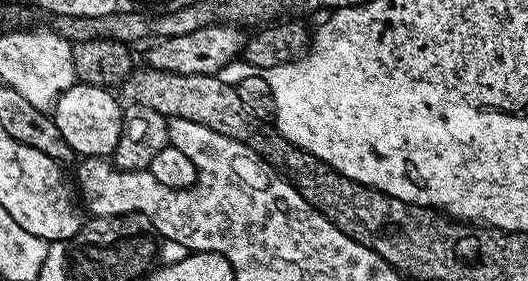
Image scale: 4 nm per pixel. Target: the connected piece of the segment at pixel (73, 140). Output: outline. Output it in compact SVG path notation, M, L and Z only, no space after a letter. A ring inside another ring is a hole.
M75 82L52 105L52 115L60 134L64 134L64 142L82 158L106 158L116 150L116 142L120 142L122 129L123 105L118 105L115 93L108 88Z

